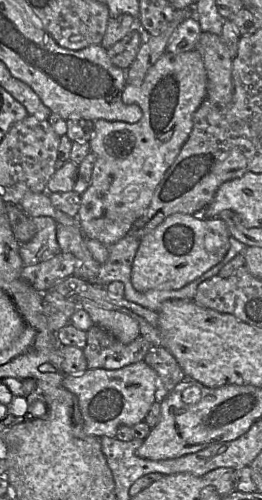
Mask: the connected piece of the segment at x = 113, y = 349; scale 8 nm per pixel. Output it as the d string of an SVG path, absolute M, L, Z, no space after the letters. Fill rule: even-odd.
M92 325L86 331L86 345L83 348L83 354L88 369L119 369L143 360L151 345L141 335L132 342L123 344L108 330Z

